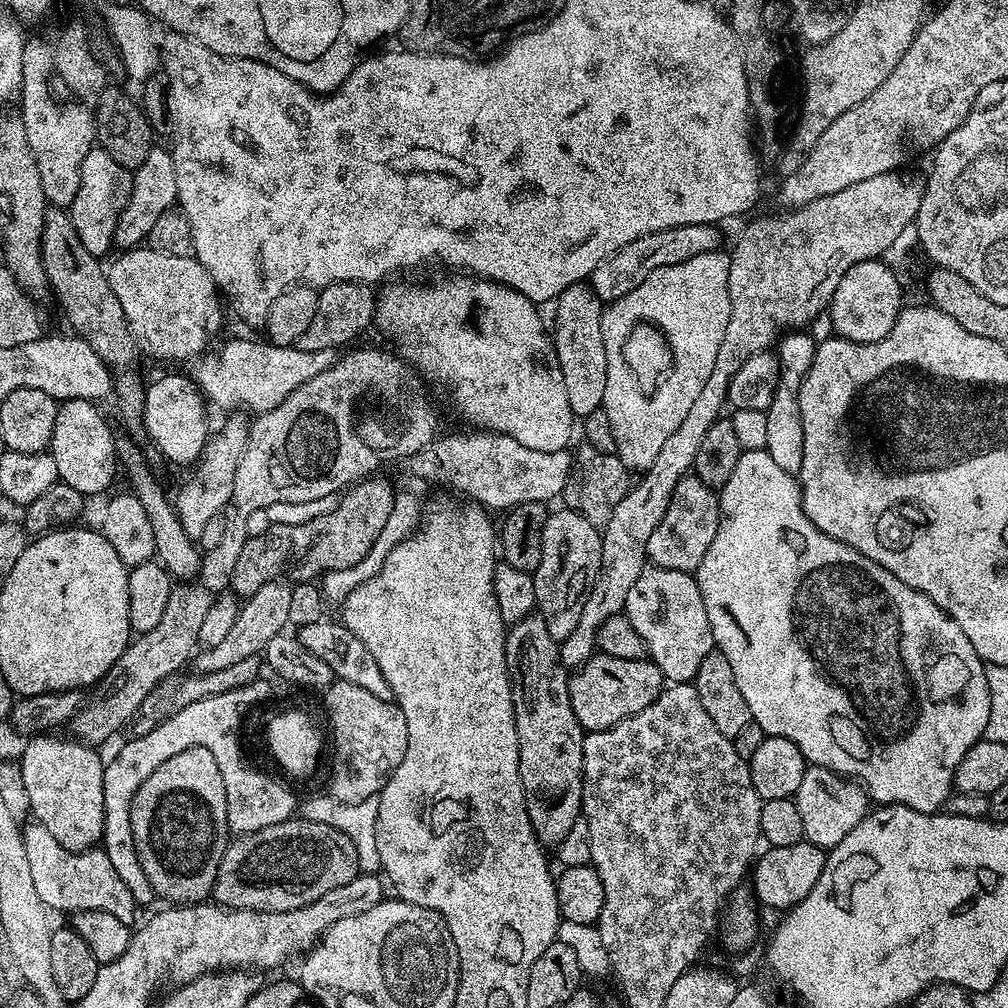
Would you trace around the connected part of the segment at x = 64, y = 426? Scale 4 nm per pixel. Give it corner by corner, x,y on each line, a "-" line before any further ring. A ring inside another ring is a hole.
66,400
56,409
54,434
50,451
58,466
63,483
74,486
85,498
104,492
118,473
115,454
115,435
111,426
104,421
97,405
91,400

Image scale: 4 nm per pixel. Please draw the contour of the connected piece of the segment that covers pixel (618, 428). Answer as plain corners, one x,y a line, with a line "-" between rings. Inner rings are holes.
720,250
707,252
674,266
662,266
650,273
642,286
630,290
630,294
622,294
622,298
611,301
603,309
601,332
606,350
606,386
602,410
610,420
610,430
614,430
615,453
629,470
646,470
654,458
658,458
658,450
662,450
666,438
682,426
682,418
686,418
694,398
702,394
702,386
706,386
710,370
714,370
714,362
726,334
726,322
730,318
730,308
714,308
716,298
730,300
730,259
722,253
-
702,260
712,260
712,264
708,264
708,272
704,272
706,266
700,264
-
640,316
663,325
663,333
673,351
672,368
649,399
644,399
637,392
636,383
630,379
620,356
625,333
633,320

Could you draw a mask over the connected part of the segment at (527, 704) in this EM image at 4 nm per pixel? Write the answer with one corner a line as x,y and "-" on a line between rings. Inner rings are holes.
533,614
522,618
507,629
506,666
512,683
512,705
516,715
516,733
518,734
518,754
520,755
520,777
524,787
524,801
532,828
541,844
558,846
575,820
582,816
584,803
584,738
586,730
578,722
570,706
568,693
569,673
560,662
558,642
546,630
543,616

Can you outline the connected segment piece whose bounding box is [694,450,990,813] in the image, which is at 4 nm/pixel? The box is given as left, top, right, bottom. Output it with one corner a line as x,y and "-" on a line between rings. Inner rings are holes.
767,450
741,451
738,466
734,466
732,479
724,483
723,488
719,489
718,495
722,517
718,526
718,534
714,534
714,542
710,542
710,550
706,550
706,558
702,558
702,562
696,567
694,575
698,586
702,590
706,614
710,618
713,645
718,647
719,652
726,654
726,662
730,662
730,670
734,670
734,682
738,682
738,690
742,690
742,698
746,698
746,706
750,706
751,720
758,722
758,726
762,726
765,736
788,736
790,742
794,742
794,746
798,746
798,750
804,752
804,759
809,765
828,768
830,771
841,773
845,777
855,778
877,805
901,804
919,812
939,813
943,809
944,801
953,795
954,774
958,770
962,758
966,758
966,750
970,750
970,746
974,746
987,733
988,723
990,722
990,686
986,682
986,674
984,673
986,665
974,650
974,646
970,646
970,638
966,638
962,626
958,626
958,622
954,622
946,615
930,597
924,596
910,586
906,586
906,582
902,582
894,574
890,574
890,570
886,570
878,562
866,558
866,554
854,550
849,544
838,542
822,530
818,530
818,526
814,526
810,522
810,518
804,512
804,507
800,504
799,479
793,473
782,470
782,466
775,464
774,458
770,458

